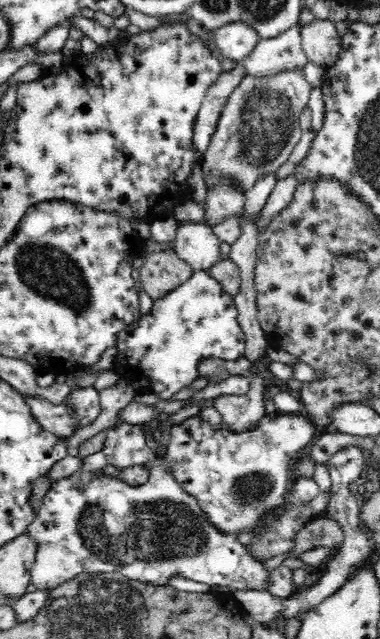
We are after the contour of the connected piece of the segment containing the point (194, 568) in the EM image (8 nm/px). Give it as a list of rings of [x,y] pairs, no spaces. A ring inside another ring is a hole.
[[[124,422],[120,427],[107,430],[106,434],[108,445],[88,457],[86,479],[82,473],[73,473],[69,477],[52,481],[41,500],[38,517],[26,529],[38,542],[36,563],[31,567],[30,581],[36,588],[54,590],[76,575],[116,572],[128,579],[150,584],[166,584],[172,576],[180,575],[210,587],[230,587],[232,591],[268,592],[271,589],[272,576],[264,561],[254,558],[235,536],[222,535],[205,521],[197,501],[186,495],[167,473],[167,469],[161,467],[163,463],[155,459],[154,450],[146,445],[140,424]],[[106,465],[115,467],[117,471],[132,466],[150,466],[150,477],[146,483],[134,486],[124,478],[104,474]]]

